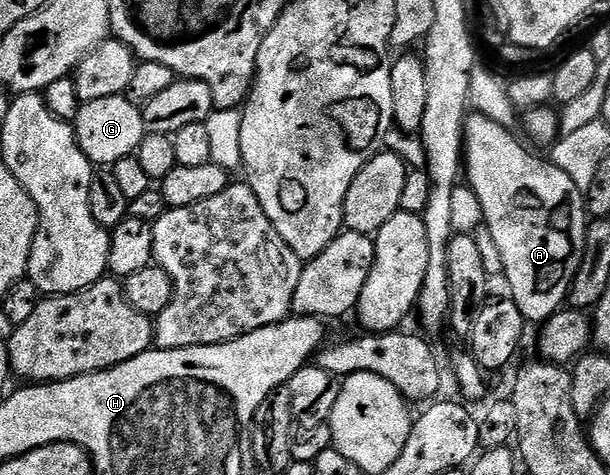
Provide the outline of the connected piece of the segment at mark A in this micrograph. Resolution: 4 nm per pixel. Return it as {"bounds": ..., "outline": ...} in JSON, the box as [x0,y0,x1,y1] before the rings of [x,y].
{"bounds":[464,112,590,324],"outline":[[[475,112],[469,113],[464,120],[464,166],[466,167],[466,180],[472,184],[472,190],[476,193],[474,198],[475,205],[482,208],[484,213],[484,225],[488,226],[494,241],[498,244],[498,251],[501,252],[502,264],[504,272],[503,281],[508,281],[507,293],[514,300],[514,304],[518,304],[518,312],[522,312],[522,316],[529,322],[535,324],[543,324],[547,318],[554,316],[569,301],[572,293],[572,282],[576,278],[580,266],[584,262],[586,253],[586,245],[584,241],[590,238],[590,215],[586,209],[586,194],[577,188],[573,180],[559,167],[549,160],[547,157],[539,158],[536,154],[531,154],[527,150],[529,147],[523,141],[519,142],[515,138],[516,135],[511,129],[503,127],[502,124],[495,123],[494,120],[488,119],[482,114]]]}

